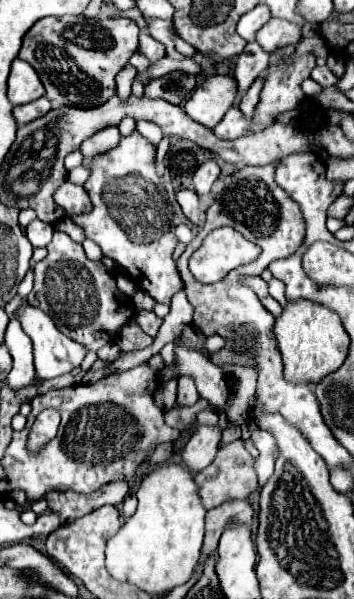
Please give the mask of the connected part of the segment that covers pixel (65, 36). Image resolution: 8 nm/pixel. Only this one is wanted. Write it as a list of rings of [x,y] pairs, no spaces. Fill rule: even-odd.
[[[69,16],[69,18],[41,18],[35,22],[29,32],[23,38],[23,46],[19,52],[19,58],[29,62],[35,72],[39,74],[47,98],[51,102],[67,104],[67,106],[81,106],[81,108],[93,108],[105,104],[109,98],[117,94],[115,76],[129,64],[129,58],[139,48],[139,26],[129,18],[117,18],[117,20],[89,20],[85,16]]]

